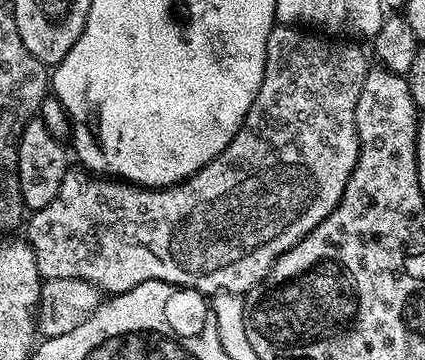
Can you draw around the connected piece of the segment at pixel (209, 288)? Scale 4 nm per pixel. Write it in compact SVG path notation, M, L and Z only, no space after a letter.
M275 27L272 28L271 33L265 38L265 52L263 55L263 81L259 84L255 91L255 97L251 100L247 106L247 114L243 120L243 124L240 125L239 130L231 135L231 142L229 147L225 147L221 151L221 155L217 155L208 163L205 167L201 167L201 171L197 171L192 177L188 177L185 181L180 181L176 184L169 185L166 187L140 187L134 183L122 183L117 179L100 179L95 175L88 175L82 168L71 167L68 168L61 179L60 190L57 191L57 195L47 206L43 209L36 209L30 214L29 220L26 222L25 240L30 245L31 250L35 253L37 259L37 267L39 268L39 276L43 279L81 279L82 281L88 281L89 283L97 286L104 294L114 295L117 293L127 293L133 286L140 285L146 281L164 281L170 285L182 285L184 289L196 289L198 293L204 295L214 295L217 293L238 293L245 295L248 291L253 288L257 283L261 283L265 279L265 275L273 267L273 263L278 257L280 257L285 251L289 251L295 244L302 239L305 235L309 235L309 231L313 231L313 227L317 227L317 223L321 223L321 219L325 219L333 211L333 207L337 207L337 203L341 199L341 195L345 191L345 183L349 181L349 175L353 171L353 167L357 163L359 158L359 135L355 128L355 108L357 107L357 95L361 91L361 83L363 77L366 75L369 68L369 62L367 57L358 49L358 44L355 43L343 43L347 45L338 45L338 40L328 39L323 35L316 35L311 31L304 31L299 27Z

